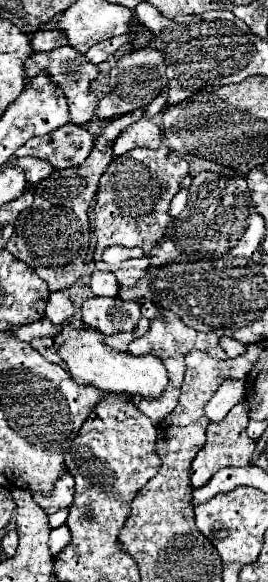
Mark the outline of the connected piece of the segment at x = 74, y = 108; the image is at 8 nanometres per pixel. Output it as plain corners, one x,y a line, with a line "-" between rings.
62,46
62,48
56,48
52,52
46,52
46,54
32,54
26,60
26,80
32,78
34,74
38,74
40,70
46,70
54,78
54,82
58,82
64,88
66,98
68,98
68,106
70,106
70,116
72,116
74,124
86,124
95,115
98,99
90,91
90,82
96,78
98,66
90,64
84,58
84,54
80,54
72,46

